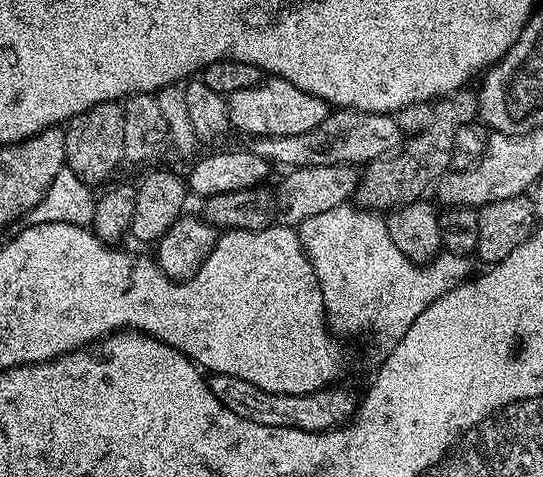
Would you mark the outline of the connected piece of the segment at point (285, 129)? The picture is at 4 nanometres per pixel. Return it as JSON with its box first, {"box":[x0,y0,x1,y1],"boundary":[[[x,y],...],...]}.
{"box":[226,76,332,138],"boundary":[[[273,76],[252,88],[240,88],[240,92],[232,92],[226,98],[226,108],[231,127],[255,138],[297,136],[309,132],[323,123],[332,111],[332,107],[324,100],[296,88],[296,84],[288,84],[288,80]]]}

